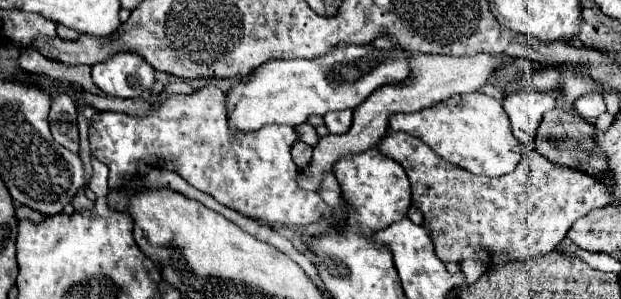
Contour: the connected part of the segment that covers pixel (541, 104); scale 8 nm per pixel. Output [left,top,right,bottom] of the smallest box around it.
[505,89,555,145]

